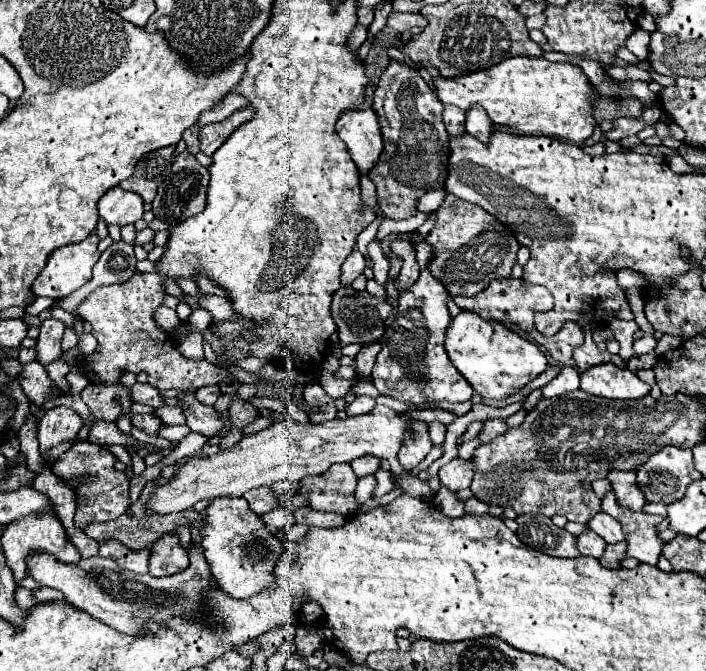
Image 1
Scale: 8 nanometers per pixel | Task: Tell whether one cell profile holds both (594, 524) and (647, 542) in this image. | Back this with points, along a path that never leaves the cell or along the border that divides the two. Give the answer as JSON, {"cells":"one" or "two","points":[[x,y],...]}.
{"cells":"two","points":[[602,511],[609,514],[609,516],[615,518],[615,520],[617,520],[617,522],[621,524],[623,534],[625,535],[624,541]]}

